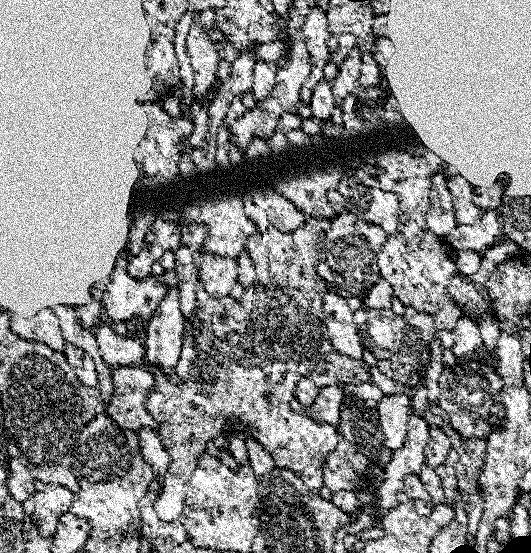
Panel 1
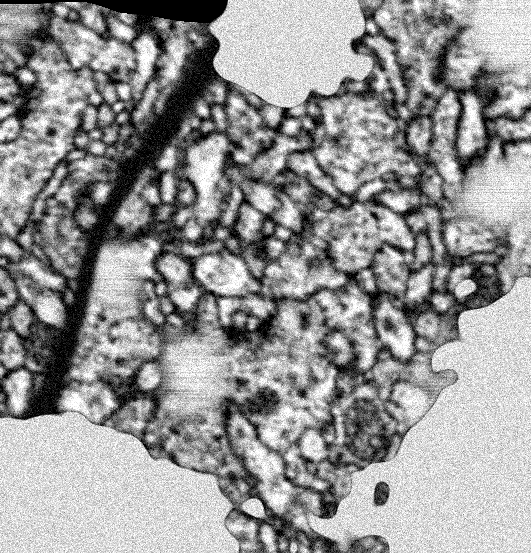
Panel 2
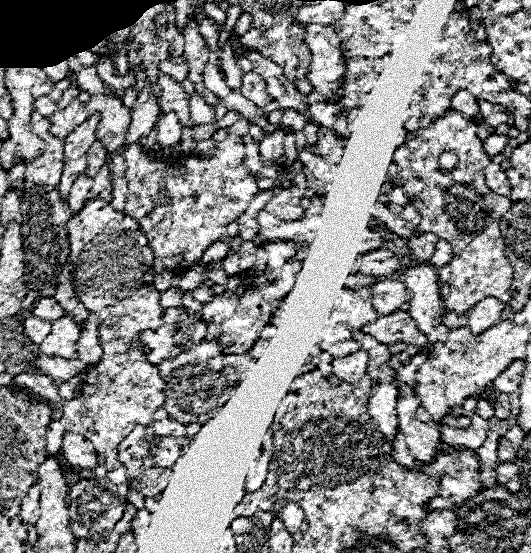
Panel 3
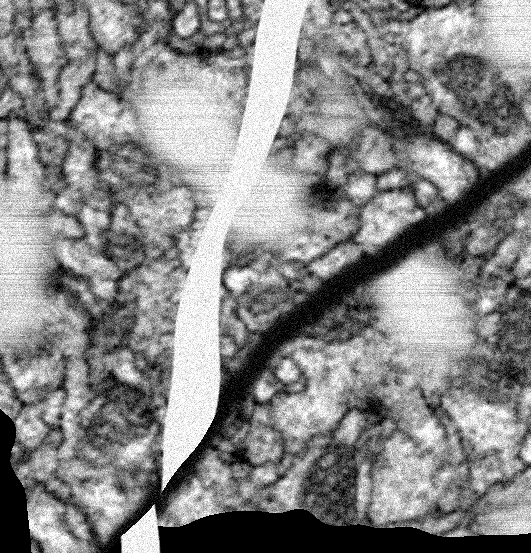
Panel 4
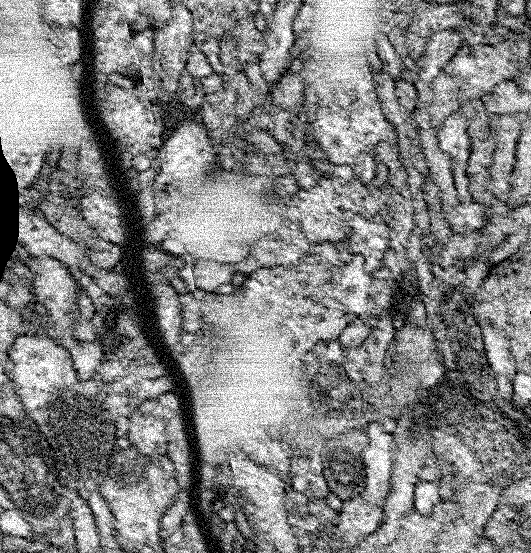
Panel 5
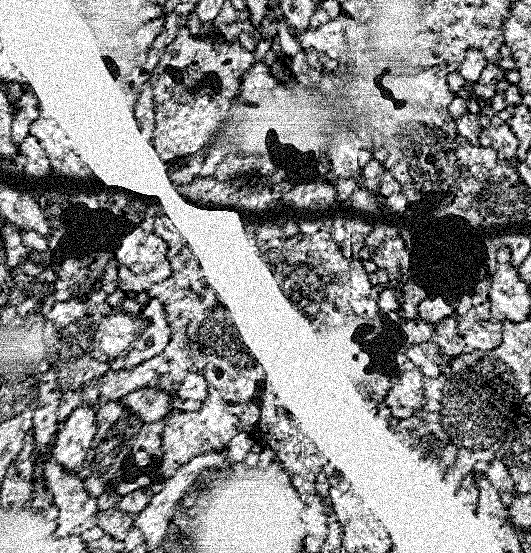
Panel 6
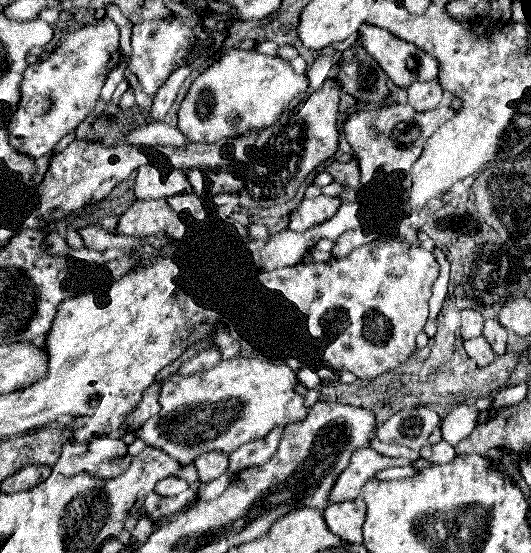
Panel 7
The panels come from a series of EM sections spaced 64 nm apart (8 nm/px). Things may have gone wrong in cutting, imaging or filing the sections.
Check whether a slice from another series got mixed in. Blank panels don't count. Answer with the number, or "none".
7

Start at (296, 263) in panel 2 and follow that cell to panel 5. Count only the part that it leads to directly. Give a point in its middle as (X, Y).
(286, 249)

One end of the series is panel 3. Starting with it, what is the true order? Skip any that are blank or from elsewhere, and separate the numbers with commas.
3, 1, 4, 6, 5, 2

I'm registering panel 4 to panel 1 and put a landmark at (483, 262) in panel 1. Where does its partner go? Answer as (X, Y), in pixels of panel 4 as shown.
(89, 293)

